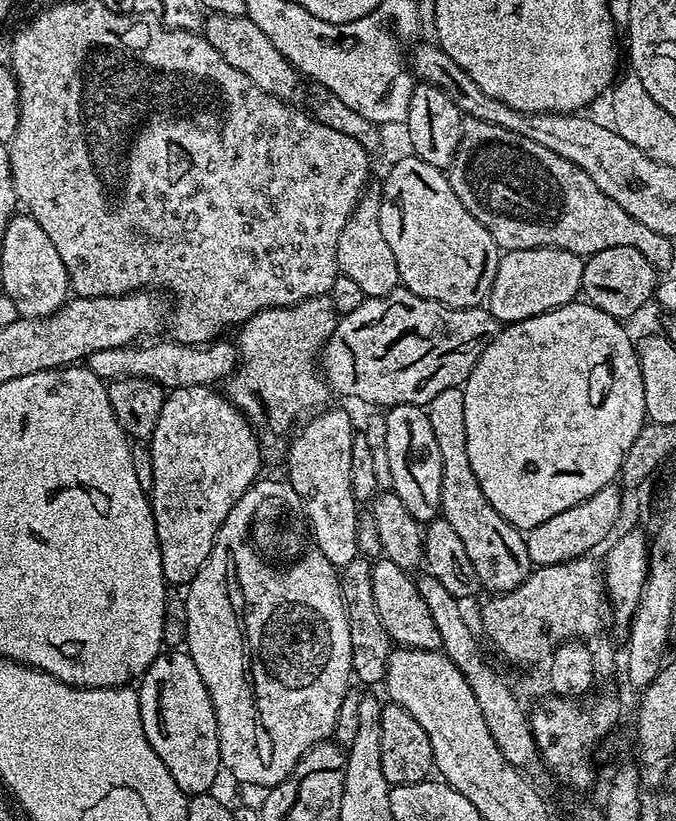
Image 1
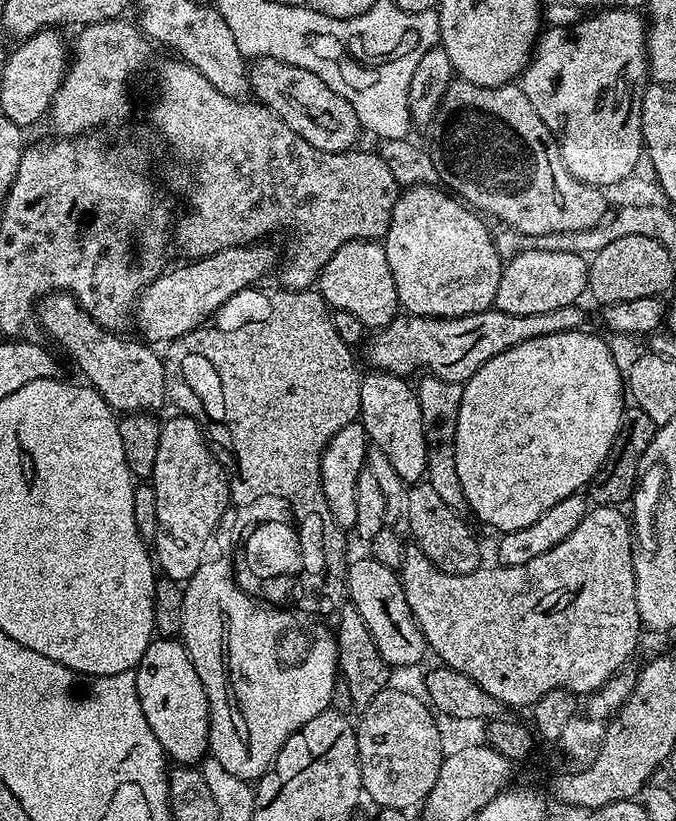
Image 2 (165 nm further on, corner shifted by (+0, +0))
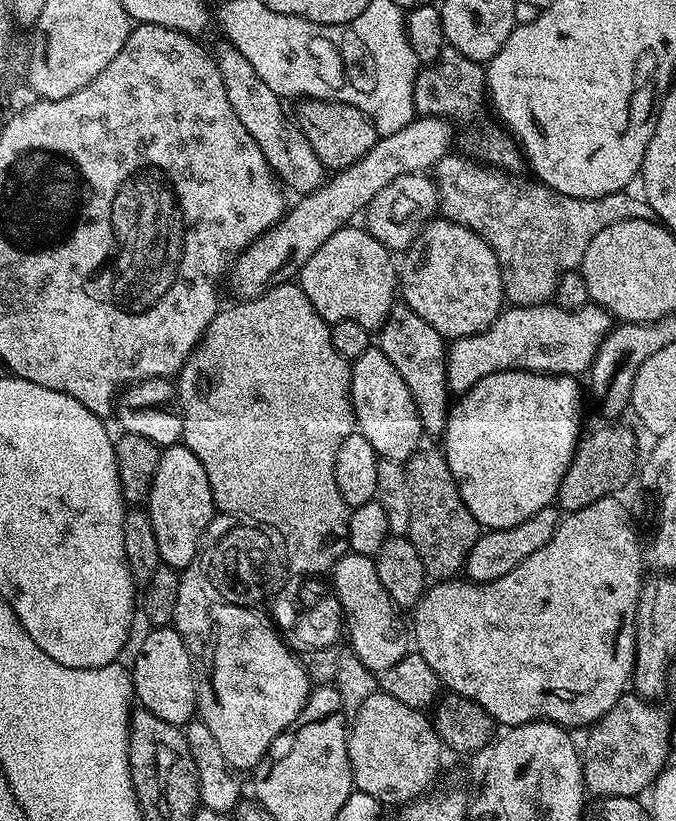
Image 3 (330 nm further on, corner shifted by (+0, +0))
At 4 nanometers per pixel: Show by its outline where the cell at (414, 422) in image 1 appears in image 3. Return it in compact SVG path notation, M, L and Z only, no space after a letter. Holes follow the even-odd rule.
M373 346L362 354L362 358L351 361L352 366L352 409L356 415L356 426L374 446L381 460L409 460L421 447L420 436L425 430L420 424L414 398L410 398L410 386L402 382L402 374L394 370L394 362Z

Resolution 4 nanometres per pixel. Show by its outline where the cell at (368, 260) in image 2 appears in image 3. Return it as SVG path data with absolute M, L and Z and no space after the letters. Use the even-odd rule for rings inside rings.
M356 227L340 228L330 234L330 238L326 238L326 242L322 242L322 246L310 254L310 262L302 266L298 283L306 298L310 298L310 306L314 306L314 310L318 310L320 317L327 320L329 325L345 320L358 322L358 326L366 326L369 330L379 330L386 322L392 305L398 300L398 264L392 261L395 260L393 253L368 233L367 227Z

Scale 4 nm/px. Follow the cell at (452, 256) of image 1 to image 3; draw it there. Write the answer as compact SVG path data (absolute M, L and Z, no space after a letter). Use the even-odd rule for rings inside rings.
M433 218L403 253L398 268L398 292L422 322L430 322L445 338L473 336L505 307L502 274L492 247L474 230L453 220Z

